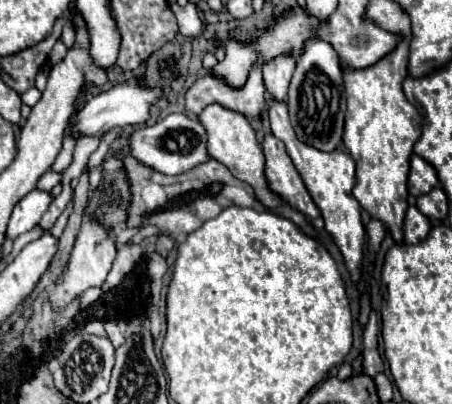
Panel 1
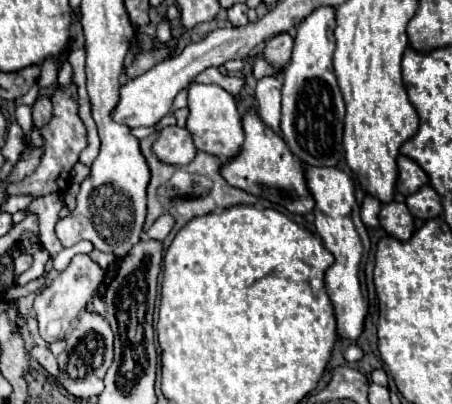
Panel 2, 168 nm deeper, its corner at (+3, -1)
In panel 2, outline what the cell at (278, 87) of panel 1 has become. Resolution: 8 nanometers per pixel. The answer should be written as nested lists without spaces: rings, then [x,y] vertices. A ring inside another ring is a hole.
[[[288,32],[272,36],[264,48],[264,58],[278,68],[284,68],[290,62],[290,54],[292,54],[292,36]]]

